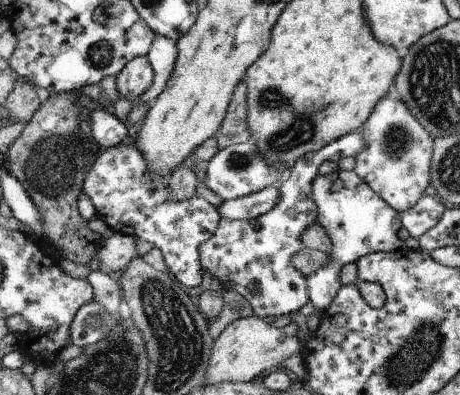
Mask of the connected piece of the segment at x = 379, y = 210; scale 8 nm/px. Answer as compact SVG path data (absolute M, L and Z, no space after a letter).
M338 169L331 174L318 174L313 179L310 195L317 207L317 222L324 227L333 245L328 252L329 264L308 276L306 282L312 305L316 313L321 314L330 307L342 286L339 269L343 265L357 262L366 254L395 252L405 246L398 237L403 227L401 214L377 196L355 170Z

